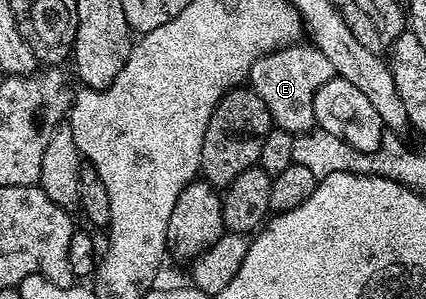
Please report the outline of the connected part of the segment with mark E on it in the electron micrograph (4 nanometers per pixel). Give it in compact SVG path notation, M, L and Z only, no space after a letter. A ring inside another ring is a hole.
M293 44L281 46L273 54L258 59L248 73L247 81L250 89L262 100L262 104L266 104L273 127L295 136L316 126L314 96L318 88L322 88L322 84L335 77L337 73L334 64L330 64L330 60L318 47L311 44Z

